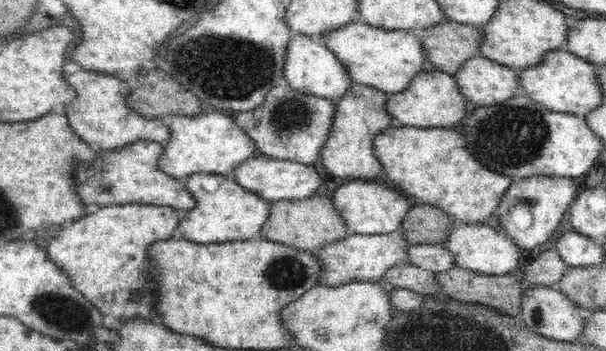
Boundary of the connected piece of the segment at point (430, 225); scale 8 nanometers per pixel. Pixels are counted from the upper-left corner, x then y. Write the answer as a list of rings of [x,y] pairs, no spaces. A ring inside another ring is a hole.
[[[433,205],[411,206],[400,223],[407,244],[443,244],[451,221],[442,209]]]

